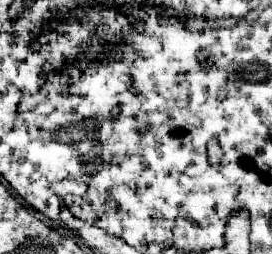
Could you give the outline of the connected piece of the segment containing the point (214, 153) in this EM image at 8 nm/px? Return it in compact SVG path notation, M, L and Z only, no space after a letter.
M209 138L209 142L207 142L207 162L213 164L211 168L221 166L221 162L223 162L223 148L217 138Z

